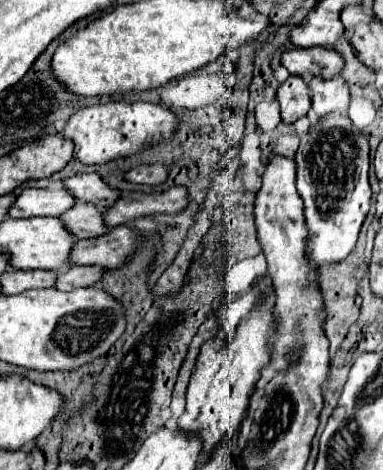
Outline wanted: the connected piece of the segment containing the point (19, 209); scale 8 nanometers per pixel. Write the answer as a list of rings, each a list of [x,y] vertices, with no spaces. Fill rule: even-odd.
[[[27,188],[23,190],[9,208],[11,218],[33,218],[33,216],[61,216],[67,208],[75,204],[75,198],[59,190],[39,190]]]

